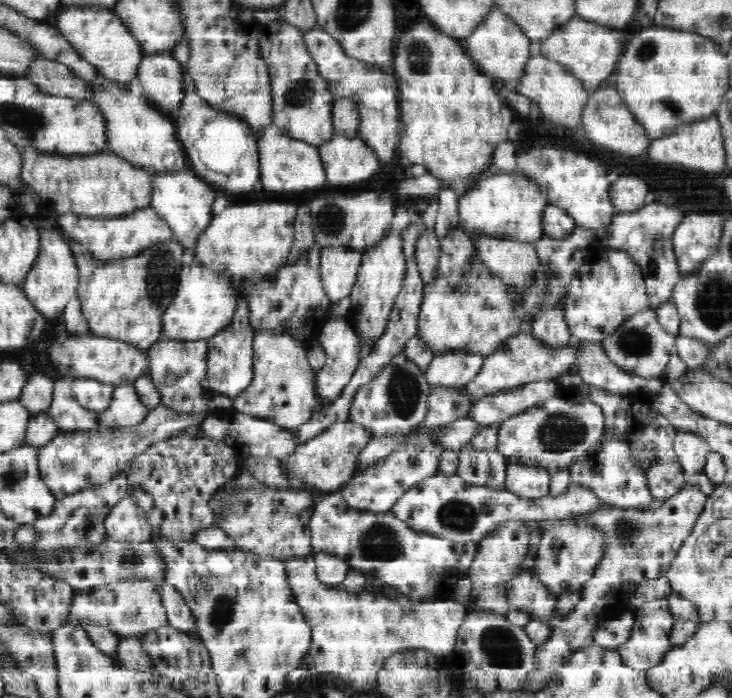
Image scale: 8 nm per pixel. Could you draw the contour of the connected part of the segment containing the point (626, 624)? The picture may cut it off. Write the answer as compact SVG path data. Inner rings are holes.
M633 609L628 610L632 610L632 614L622 610L624 614L620 614L614 620L608 620L604 626L600 626L596 630L594 643L597 646L616 651L618 647L626 644L626 640L630 640L633 630L632 626L634 626L635 622L635 614Z

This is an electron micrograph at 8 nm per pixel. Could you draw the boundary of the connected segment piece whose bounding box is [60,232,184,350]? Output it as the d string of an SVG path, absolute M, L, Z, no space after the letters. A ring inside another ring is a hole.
M64 232L60 233L70 245L70 250L77 263L79 280L76 297L81 302L82 316L87 320L87 326L90 327L91 334L128 341L130 344L136 344L140 349L146 350L160 341L164 332L165 310L171 305L180 285L179 275L183 270L184 254L182 245L176 242L176 239L172 240L170 244L156 243L153 244L154 248L145 248L136 256L124 259L121 262L102 263L96 261L83 244L67 237Z

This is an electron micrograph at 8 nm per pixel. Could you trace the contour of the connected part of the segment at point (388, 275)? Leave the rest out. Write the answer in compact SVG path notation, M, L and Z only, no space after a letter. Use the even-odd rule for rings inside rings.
M399 230L390 231L380 243L363 252L361 268L349 294L352 303L347 316L347 320L354 327L355 334L358 334L359 354L362 358L372 354L374 346L385 334L395 298L402 291L405 272L404 243Z

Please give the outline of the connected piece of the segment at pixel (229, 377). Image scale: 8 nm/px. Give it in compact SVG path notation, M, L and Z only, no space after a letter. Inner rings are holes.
M241 299L232 322L217 335L209 338L207 379L214 393L236 399L253 380L253 338L255 330L250 325L247 299Z

